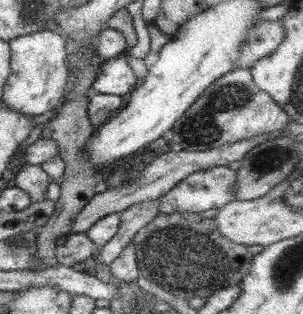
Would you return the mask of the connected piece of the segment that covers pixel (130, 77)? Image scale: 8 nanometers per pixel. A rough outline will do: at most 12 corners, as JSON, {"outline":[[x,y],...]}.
{"outline":[[127,55],[102,62],[92,93],[129,97],[140,81]]}

